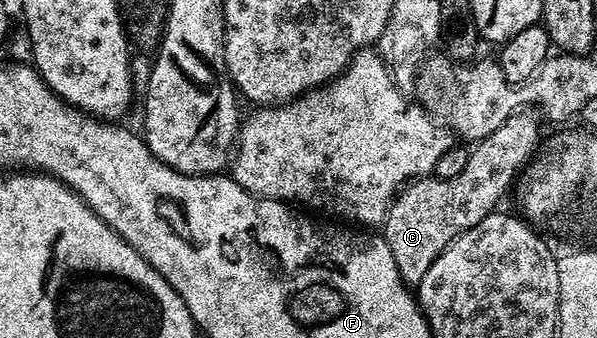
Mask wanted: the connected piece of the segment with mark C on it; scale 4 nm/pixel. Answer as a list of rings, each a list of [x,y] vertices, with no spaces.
[[[531,109],[517,110],[516,113],[509,116],[506,124],[502,124],[502,128],[490,132],[490,136],[479,139],[471,147],[466,168],[462,168],[462,173],[458,176],[450,176],[450,180],[442,180],[435,176],[421,176],[407,183],[397,193],[395,200],[392,201],[392,207],[388,210],[388,215],[384,217],[382,237],[386,240],[386,244],[390,244],[390,253],[394,256],[394,264],[398,264],[398,272],[402,276],[405,286],[419,287],[422,276],[426,276],[426,272],[430,272],[430,264],[434,264],[440,254],[460,234],[489,218],[495,211],[492,209],[503,200],[508,185],[512,181],[515,183],[521,171],[529,165],[541,142],[540,126],[536,123],[535,116],[528,110]]]

